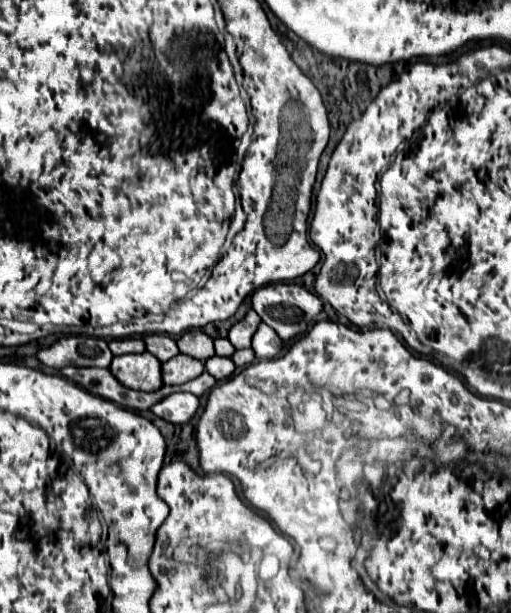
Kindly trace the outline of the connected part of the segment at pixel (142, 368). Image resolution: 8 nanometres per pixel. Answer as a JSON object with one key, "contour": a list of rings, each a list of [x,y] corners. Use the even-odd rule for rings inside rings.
{"contour":[[[145,351],[139,355],[119,355],[113,359],[109,369],[129,389],[157,391],[163,387],[161,365],[163,363],[155,355]]]}

